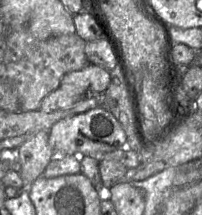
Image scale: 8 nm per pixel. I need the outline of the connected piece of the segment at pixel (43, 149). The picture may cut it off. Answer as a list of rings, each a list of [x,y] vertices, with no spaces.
[[[45,131],[35,133],[17,149],[20,176],[25,187],[43,175],[52,155],[55,153],[49,144],[48,132]]]

